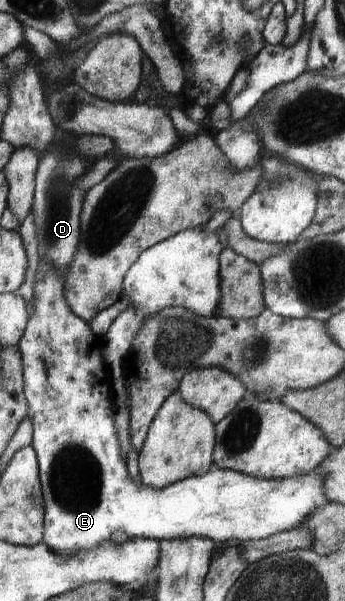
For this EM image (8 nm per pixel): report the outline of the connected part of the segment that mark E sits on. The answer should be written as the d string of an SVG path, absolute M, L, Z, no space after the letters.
M43 262L39 272L37 272L37 298L35 298L35 310L30 316L30 324L27 325L26 337L23 338L20 347L25 362L26 372L26 394L30 402L29 418L34 425L33 445L38 450L39 460L41 463L41 478L45 494L45 504L47 510L47 518L45 523L45 541L53 548L55 552L71 558L83 550L90 550L103 544L103 542L111 541L113 532L125 532L128 538L147 538L151 540L173 540L173 538L191 538L201 536L201 538L211 538L216 544L227 542L227 540L235 540L235 542L245 542L254 540L265 540L265 538L274 537L275 534L286 533L288 530L295 530L301 527L308 519L314 516L315 510L322 509L329 500L326 496L326 479L323 476L321 468L313 470L306 474L305 477L283 478L283 480L255 478L247 474L241 474L229 469L221 469L216 465L209 469L207 474L203 476L194 476L186 478L185 481L175 482L174 485L166 486L165 489L157 490L155 487L139 484L135 480L131 480L131 476L127 474L127 464L123 458L122 445L118 441L118 429L115 422L115 394L113 392L113 378L111 378L111 368L107 366L103 358L102 348L105 343L105 335L97 336L87 324L85 319L81 318L72 308L66 297L66 284L59 272L59 268L55 264Z

